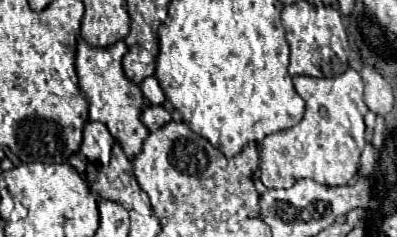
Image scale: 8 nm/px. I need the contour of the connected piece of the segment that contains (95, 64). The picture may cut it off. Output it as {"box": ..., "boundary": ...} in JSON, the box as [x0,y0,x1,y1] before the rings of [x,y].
{"box":[77,39,149,159],"boundary":[[[83,39],[77,43],[77,75],[79,75],[79,89],[89,105],[89,121],[99,121],[107,125],[109,133],[115,137],[115,141],[121,143],[125,155],[133,159],[143,149],[143,139],[147,139],[149,131],[141,121],[141,109],[143,109],[143,93],[139,85],[131,83],[123,69],[121,59],[127,53],[127,45],[123,41],[117,41],[115,45],[109,45],[105,49],[97,49],[87,45]]]}

